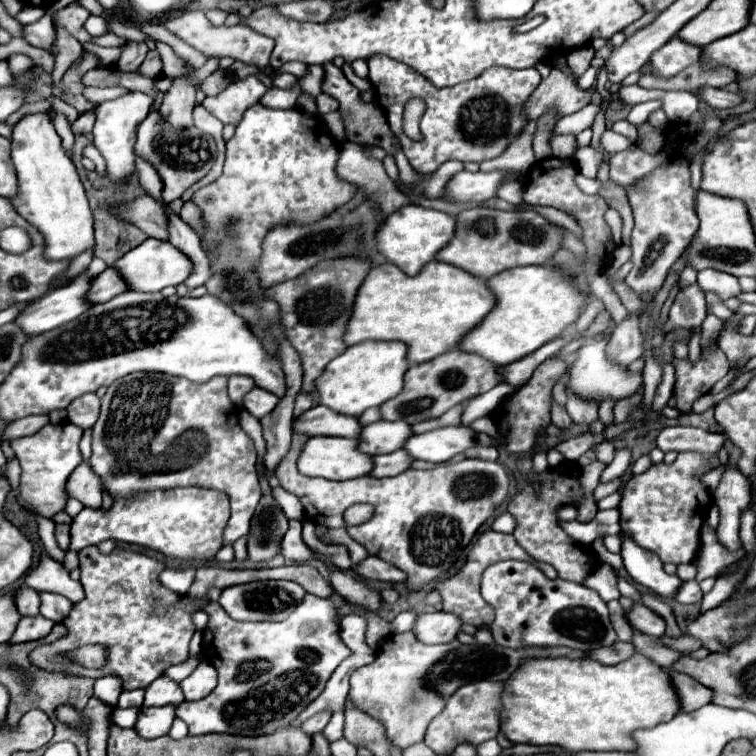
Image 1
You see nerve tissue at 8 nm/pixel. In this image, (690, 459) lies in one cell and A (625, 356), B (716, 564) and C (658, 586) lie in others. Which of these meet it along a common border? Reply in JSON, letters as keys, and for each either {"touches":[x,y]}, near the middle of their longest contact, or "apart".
{"A":"apart","B":{"touches":[699,535]},"C":{"touches":[642,547]}}

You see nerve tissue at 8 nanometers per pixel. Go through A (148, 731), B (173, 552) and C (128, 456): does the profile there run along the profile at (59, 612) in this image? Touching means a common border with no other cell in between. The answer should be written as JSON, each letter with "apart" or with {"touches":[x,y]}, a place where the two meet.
{"A":"apart","B":"apart","C":"apart"}

